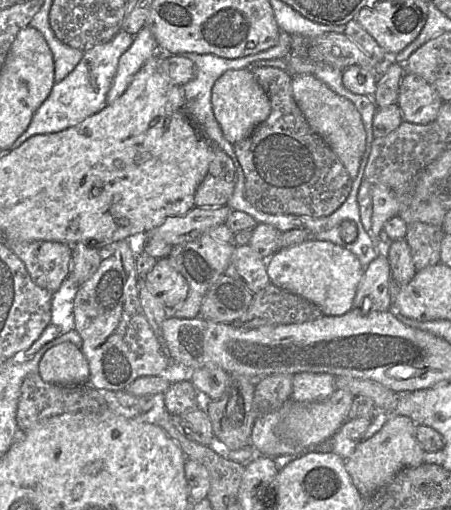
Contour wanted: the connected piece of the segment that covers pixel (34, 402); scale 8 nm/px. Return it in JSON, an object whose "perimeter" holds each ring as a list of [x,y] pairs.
{"perimeter":[[[39,373],[28,375],[22,382],[16,414],[20,433],[30,431],[54,416],[76,413],[99,413],[110,410],[106,399],[90,384],[55,385],[44,381]]]}

